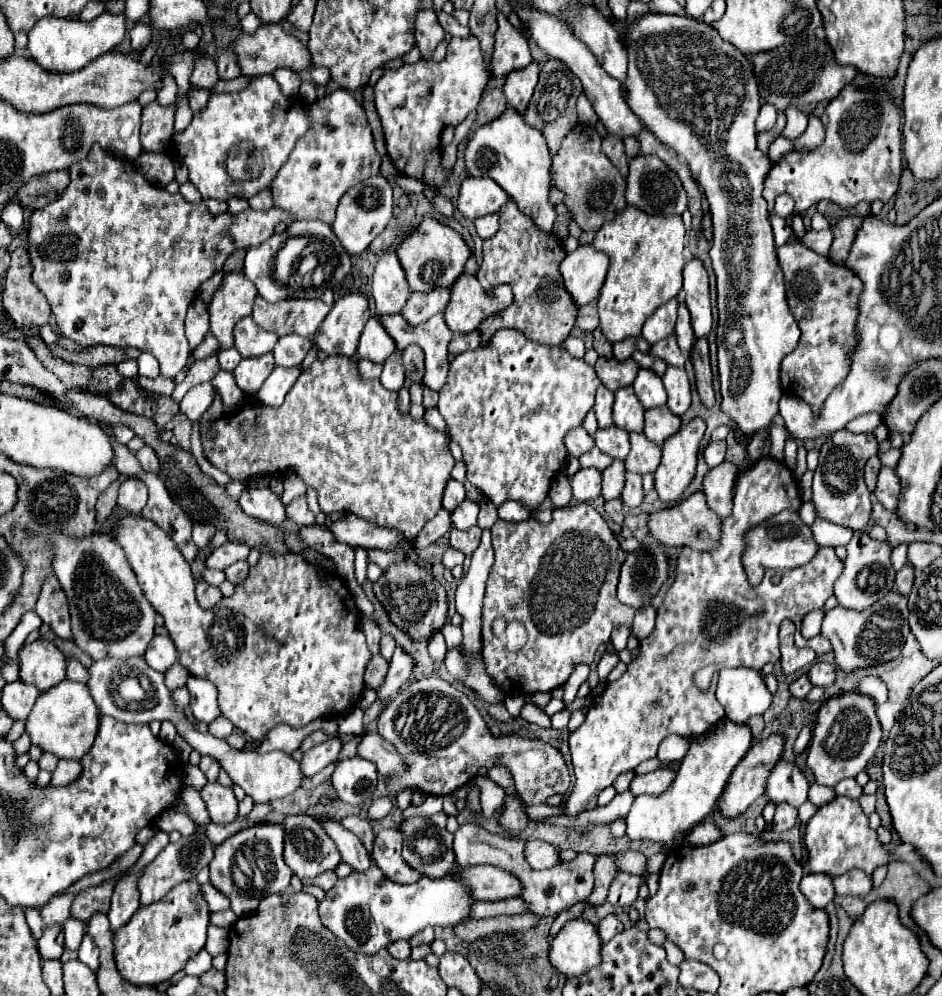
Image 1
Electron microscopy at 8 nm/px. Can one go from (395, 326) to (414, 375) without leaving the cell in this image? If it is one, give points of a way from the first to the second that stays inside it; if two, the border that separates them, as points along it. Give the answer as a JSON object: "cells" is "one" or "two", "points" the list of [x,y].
{"cells":"two","points":[[401,351],[403,351],[404,348],[410,346],[410,344],[417,344],[423,350],[423,353],[425,354],[425,374],[421,382]]}

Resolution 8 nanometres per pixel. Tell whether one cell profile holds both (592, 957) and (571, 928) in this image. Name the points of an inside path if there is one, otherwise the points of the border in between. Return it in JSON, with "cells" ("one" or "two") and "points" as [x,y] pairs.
{"cells":"one","points":[[578,946]]}

